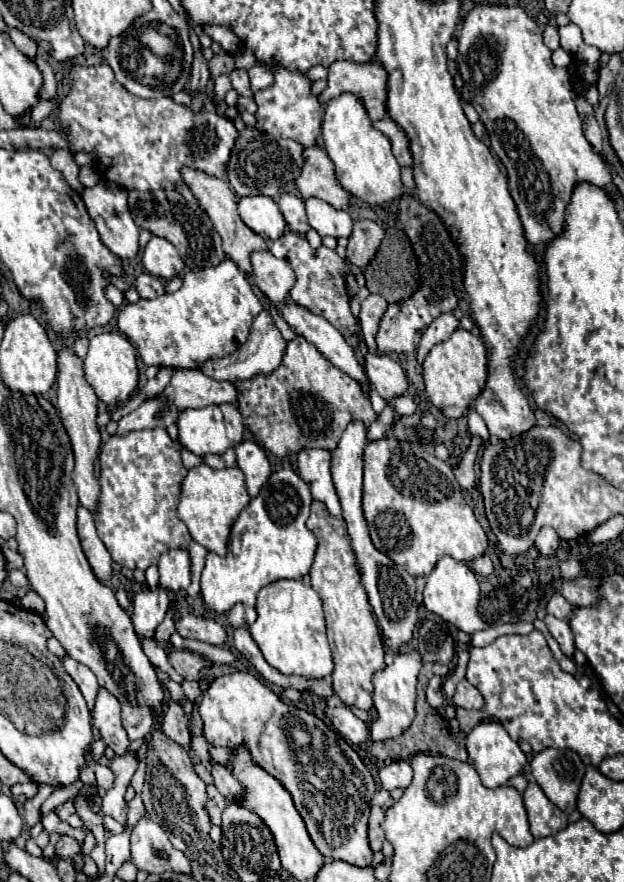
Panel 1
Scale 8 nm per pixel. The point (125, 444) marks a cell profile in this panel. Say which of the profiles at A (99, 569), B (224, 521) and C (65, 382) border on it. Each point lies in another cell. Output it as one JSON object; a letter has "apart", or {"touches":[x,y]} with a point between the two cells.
{"A":{"touches":[101,539]},"B":{"touches":[177,512]},"C":{"touches":[97,479]}}

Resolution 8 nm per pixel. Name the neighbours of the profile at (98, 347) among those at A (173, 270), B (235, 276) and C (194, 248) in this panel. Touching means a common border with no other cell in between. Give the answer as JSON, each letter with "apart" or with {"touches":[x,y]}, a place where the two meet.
{"A":"apart","B":{"touches":[130,342]},"C":"apart"}

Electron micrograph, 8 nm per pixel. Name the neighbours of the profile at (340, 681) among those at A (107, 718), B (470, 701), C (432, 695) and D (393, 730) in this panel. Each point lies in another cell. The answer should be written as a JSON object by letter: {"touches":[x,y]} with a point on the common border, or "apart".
{"A":"apart","B":"apart","C":"apart","D":{"touches":[372,685]}}

